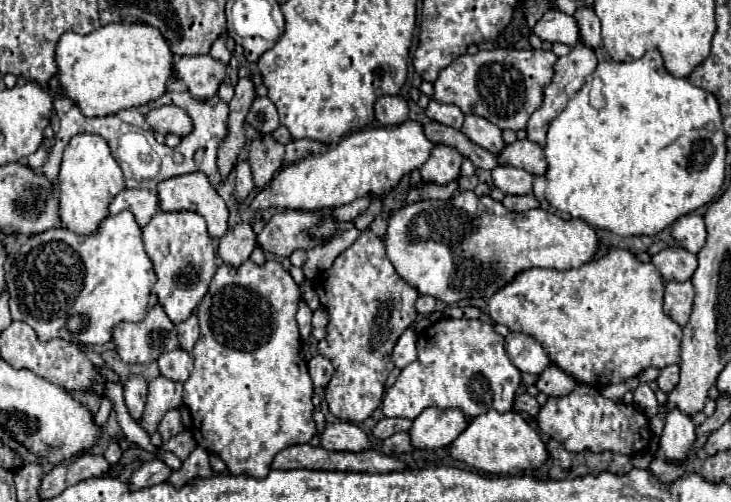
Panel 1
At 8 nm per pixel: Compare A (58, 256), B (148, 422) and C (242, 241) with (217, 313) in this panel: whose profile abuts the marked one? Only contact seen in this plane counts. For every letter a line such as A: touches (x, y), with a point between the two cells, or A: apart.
A: apart
B: touches (182, 395)
C: touches (233, 267)

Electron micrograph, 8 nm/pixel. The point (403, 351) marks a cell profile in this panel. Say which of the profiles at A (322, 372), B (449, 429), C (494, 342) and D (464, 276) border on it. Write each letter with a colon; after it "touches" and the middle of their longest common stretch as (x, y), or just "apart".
A: apart
B: apart
C: touches (416, 353)
D: apart

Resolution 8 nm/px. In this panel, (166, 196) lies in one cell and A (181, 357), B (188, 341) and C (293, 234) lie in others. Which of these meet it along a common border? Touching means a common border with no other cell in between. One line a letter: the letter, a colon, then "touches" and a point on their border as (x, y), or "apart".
A: apart
B: apart
C: apart

